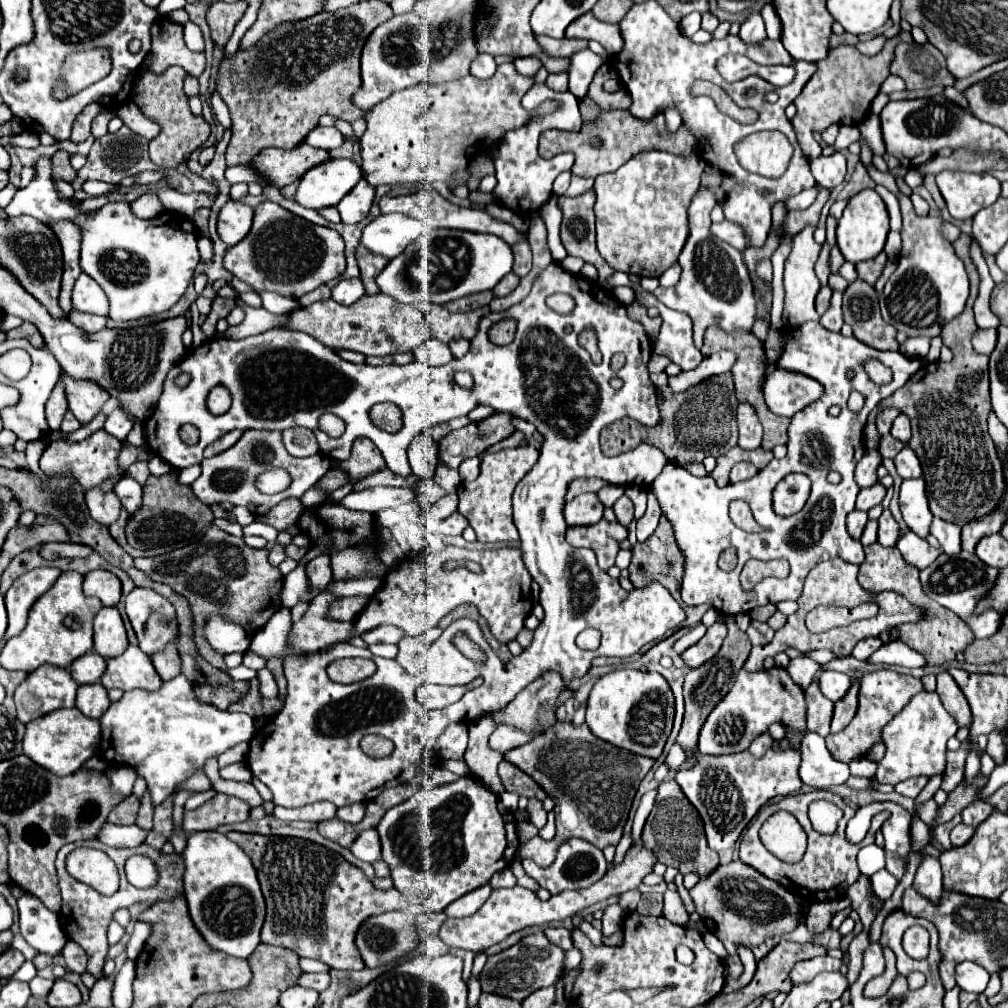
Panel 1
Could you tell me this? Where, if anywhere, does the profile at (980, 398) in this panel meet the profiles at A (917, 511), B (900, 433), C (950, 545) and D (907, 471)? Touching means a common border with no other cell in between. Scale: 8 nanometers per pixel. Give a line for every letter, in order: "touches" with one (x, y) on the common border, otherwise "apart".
A: touches (927, 497)
B: touches (909, 424)
C: touches (948, 521)
D: touches (916, 457)

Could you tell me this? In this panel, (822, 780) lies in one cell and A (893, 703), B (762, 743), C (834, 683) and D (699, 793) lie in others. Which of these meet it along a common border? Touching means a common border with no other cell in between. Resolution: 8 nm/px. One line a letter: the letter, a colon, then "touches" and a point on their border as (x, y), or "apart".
A: touches (832, 754)
B: apart
C: apart
D: touches (798, 770)

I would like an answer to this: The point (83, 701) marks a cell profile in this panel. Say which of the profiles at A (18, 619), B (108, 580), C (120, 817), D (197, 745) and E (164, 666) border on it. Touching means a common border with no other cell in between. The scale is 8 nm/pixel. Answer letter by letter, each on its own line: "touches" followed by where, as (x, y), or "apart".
A: apart
B: apart
C: apart
D: touches (105, 711)
E: apart

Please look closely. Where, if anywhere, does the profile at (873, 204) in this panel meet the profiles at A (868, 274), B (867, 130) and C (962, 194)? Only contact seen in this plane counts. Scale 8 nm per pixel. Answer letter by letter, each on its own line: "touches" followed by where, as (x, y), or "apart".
A: touches (869, 259)
B: apart
C: apart

